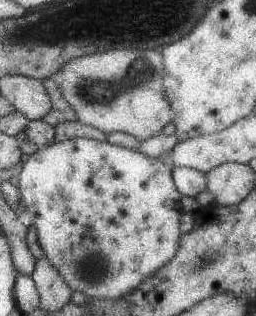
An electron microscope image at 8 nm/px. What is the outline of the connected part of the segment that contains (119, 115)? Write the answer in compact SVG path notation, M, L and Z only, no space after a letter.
M107 50L79 56L65 62L56 74L51 74L48 78L59 86L59 92L75 112L76 121L93 127L97 132L127 133L143 140L161 135L161 130L172 122L172 113L161 84L163 60L155 50Z

